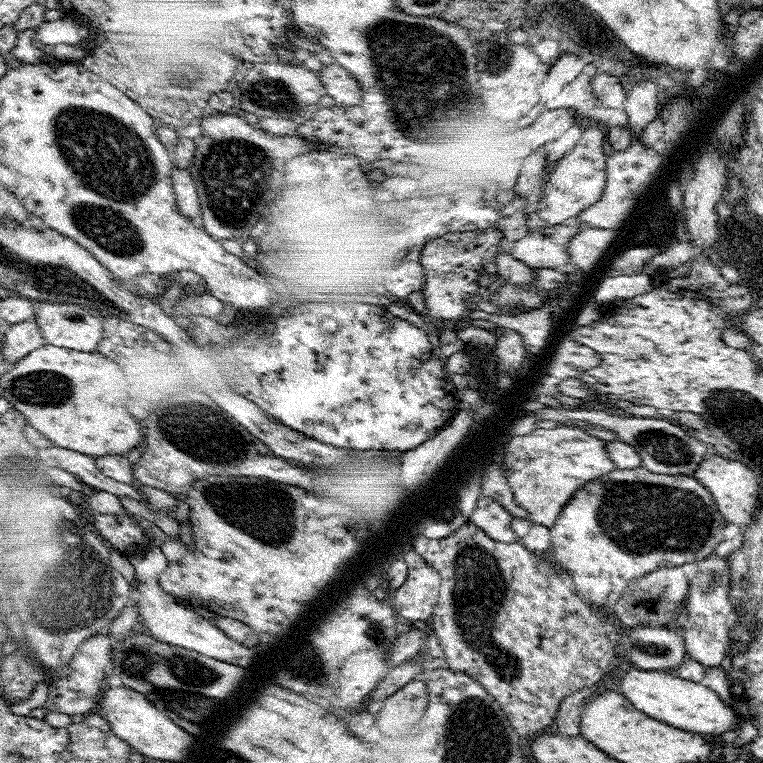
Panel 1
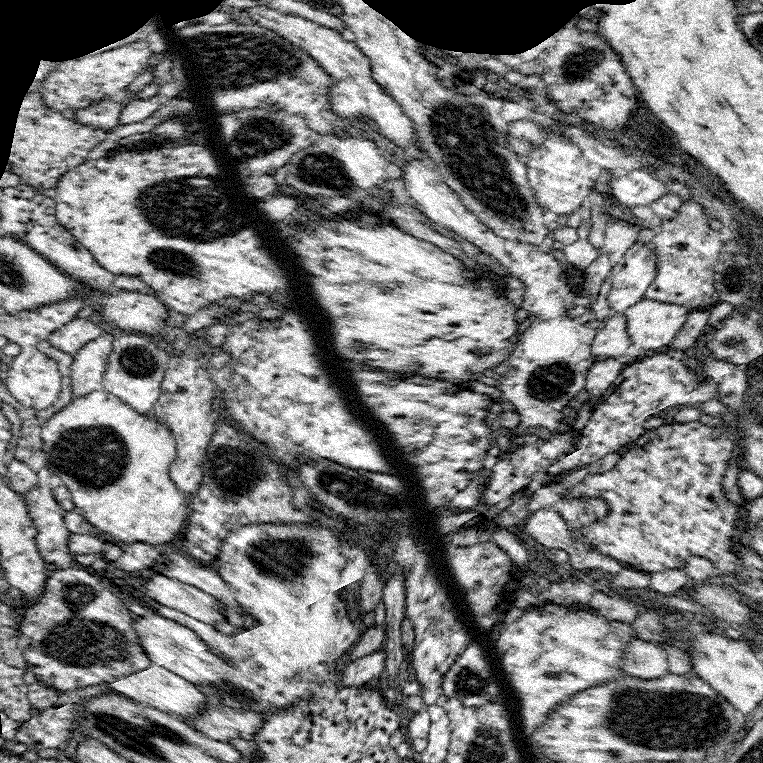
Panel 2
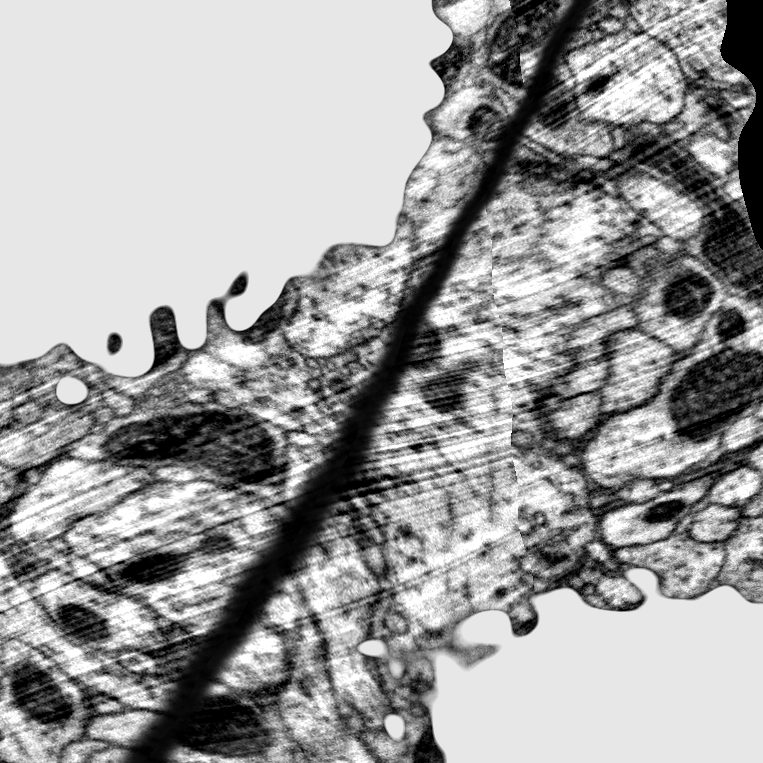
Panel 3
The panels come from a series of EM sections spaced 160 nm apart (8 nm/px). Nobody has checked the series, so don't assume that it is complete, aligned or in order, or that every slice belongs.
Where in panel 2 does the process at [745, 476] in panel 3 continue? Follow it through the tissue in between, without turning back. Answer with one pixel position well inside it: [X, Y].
[52, 537]

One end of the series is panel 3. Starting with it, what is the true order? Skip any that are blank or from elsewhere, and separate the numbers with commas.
3, 2, 1

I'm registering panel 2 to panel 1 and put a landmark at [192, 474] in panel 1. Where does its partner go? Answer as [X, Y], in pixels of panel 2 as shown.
[235, 533]

